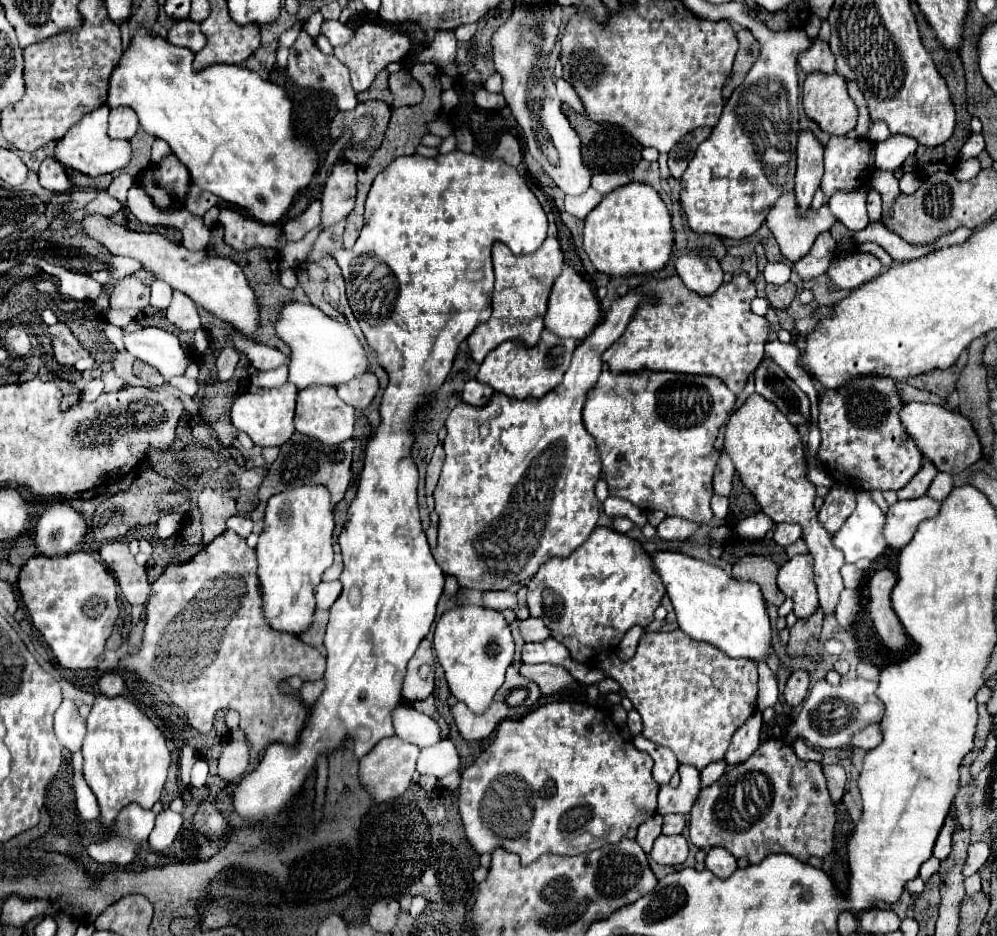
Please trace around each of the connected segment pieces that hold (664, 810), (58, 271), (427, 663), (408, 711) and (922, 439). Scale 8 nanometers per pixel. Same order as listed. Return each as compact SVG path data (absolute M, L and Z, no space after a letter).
M681 765L679 773L681 773L681 783L677 787L663 785L659 791L659 805L657 805L659 815L689 813L699 799L701 793L699 769L695 769L693 765Z
M26 256L22 264L31 264L45 271L47 275L53 275L59 279L59 291L63 297L67 299L75 299L75 301L85 301L85 299L97 299L101 293L101 285L95 283L89 275L83 273L75 273L69 271L65 267L57 267L51 265L42 258Z
M423 639L407 665L401 697L411 703L427 699L433 693L433 671L435 671L433 647L427 639Z
M399 703L393 709L393 721L395 721L395 733L419 747L435 745L441 741L437 723L405 703Z
M905 403L899 411L899 419L907 431L907 435L915 441L921 455L929 459L937 471L947 471L951 475L963 473L973 463L981 459L981 443L969 419L965 419L957 411L949 411L943 405L933 403Z

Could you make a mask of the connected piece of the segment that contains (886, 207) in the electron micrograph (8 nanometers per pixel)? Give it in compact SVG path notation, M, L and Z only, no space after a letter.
M877 171L871 175L871 183L873 183L873 189L883 199L883 215L887 217L891 213L893 201L897 199L899 183L897 183L897 179L895 179L893 173L877 173Z

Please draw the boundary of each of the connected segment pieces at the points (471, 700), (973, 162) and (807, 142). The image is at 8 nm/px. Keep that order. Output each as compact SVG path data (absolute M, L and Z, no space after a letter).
M455 607L443 613L437 621L433 645L437 651L437 659L445 669L445 679L451 693L471 711L483 713L487 709L487 703L493 701L493 695L503 685L507 667L513 663L515 643L505 617L499 611L487 607Z
M971 157L971 159L967 159L967 161L963 161L961 165L959 165L959 169L955 171L955 175L959 177L959 179L965 179L965 181L969 181L977 171L981 169L981 163L979 163L979 159L977 157Z
M805 131L799 135L797 143L797 173L795 173L795 197L801 213L807 213L811 207L813 195L823 177L823 147Z

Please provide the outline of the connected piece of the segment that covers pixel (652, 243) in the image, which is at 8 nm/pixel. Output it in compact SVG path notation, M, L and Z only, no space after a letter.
M629 183L605 195L587 215L583 241L585 253L601 273L641 275L661 271L671 259L673 249L671 215L651 185Z

